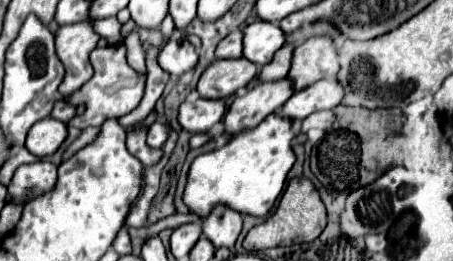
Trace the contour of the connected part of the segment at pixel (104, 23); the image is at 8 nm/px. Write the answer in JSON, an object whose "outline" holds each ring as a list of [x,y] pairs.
{"outline":[[[108,17],[108,19],[102,19],[102,21],[96,21],[94,23],[94,31],[100,35],[100,37],[106,37],[110,45],[116,45],[116,43],[122,43],[122,37],[120,37],[120,21],[116,17]]]}

